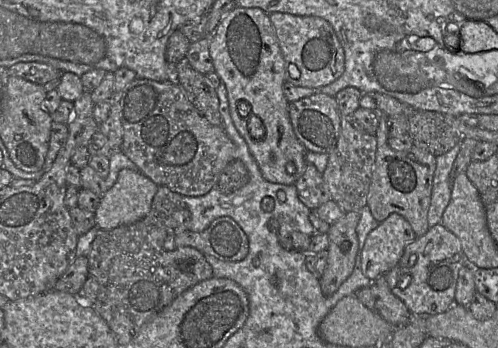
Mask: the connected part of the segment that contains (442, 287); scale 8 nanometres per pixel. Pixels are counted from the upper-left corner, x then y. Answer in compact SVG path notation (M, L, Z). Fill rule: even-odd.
M440 223L408 243L398 264L385 277L391 292L403 301L413 316L431 316L445 312L454 304L459 272L465 264L460 240ZM404 274L409 275L411 281L402 289L398 284Z

